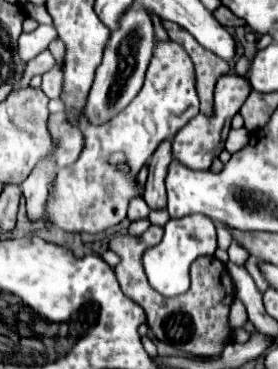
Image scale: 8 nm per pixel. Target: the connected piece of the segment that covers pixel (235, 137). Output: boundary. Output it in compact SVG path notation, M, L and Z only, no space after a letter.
M240 128L240 130L230 130L228 140L226 140L226 150L228 152L238 152L240 148L244 148L248 144L248 130Z

